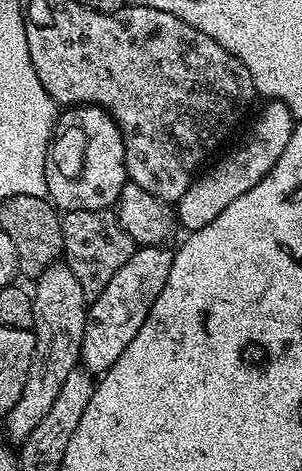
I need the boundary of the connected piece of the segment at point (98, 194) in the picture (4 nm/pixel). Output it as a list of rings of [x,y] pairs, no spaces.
[[[94,104],[69,106],[56,117],[45,159],[47,196],[62,213],[112,209],[127,182],[125,143],[112,116]]]

